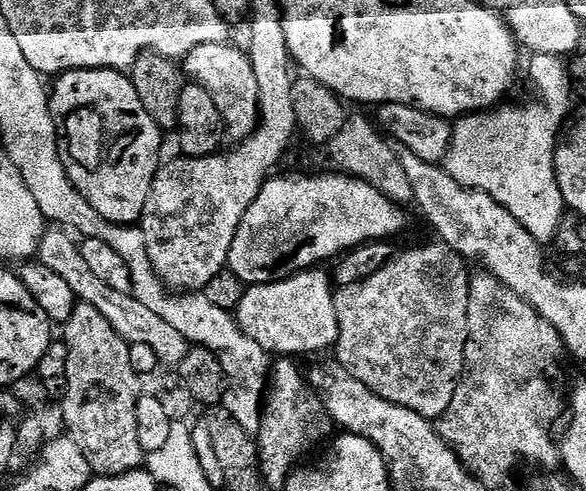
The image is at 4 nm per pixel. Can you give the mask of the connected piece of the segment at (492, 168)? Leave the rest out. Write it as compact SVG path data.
M543 56L542 63L542 92L550 96L550 108L546 104L530 104L527 108L506 108L498 106L493 110L475 112L463 116L453 125L450 133L450 151L447 152L444 167L456 182L460 182L465 188L473 188L475 192L483 192L496 201L532 238L539 242L553 241L557 234L557 228L564 215L564 203L560 186L557 184L557 174L554 172L554 155L556 141L563 131L564 118L568 112L562 108L565 97L565 83L570 81L569 72L563 74L562 70L567 66L559 56Z

